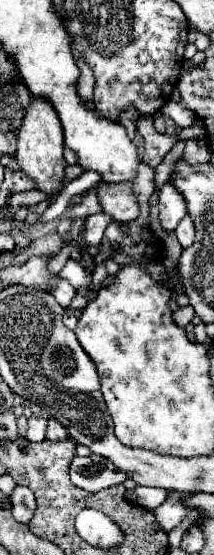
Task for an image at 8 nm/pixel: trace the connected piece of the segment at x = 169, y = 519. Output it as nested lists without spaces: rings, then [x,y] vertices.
[[[171,492],[171,498],[165,500],[159,508],[153,510],[159,526],[161,526],[165,532],[169,532],[169,530],[173,530],[175,526],[179,526],[181,520],[185,518],[185,514],[189,514],[189,510],[191,510],[191,508],[185,508],[185,506],[181,504],[181,500],[179,500],[181,496],[189,496],[189,494]]]

